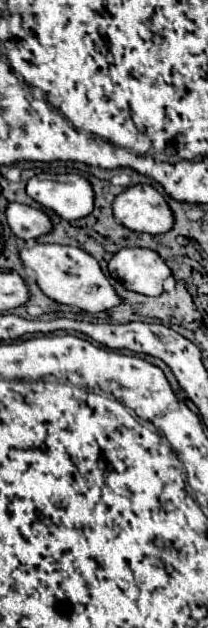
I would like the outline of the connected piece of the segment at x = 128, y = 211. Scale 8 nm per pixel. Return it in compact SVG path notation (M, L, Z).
M136 184L114 198L114 218L134 232L164 234L172 228L174 216L164 196L150 184Z

